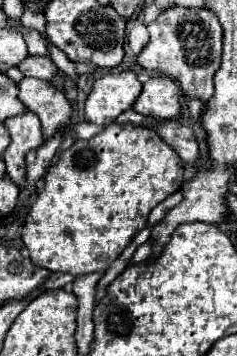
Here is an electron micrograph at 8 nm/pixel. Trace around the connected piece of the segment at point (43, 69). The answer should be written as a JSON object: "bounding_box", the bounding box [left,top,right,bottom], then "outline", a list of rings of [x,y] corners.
{"bounding_box":[18,55,58,81],"outline":[[[28,55],[18,65],[18,69],[28,77],[36,77],[36,79],[44,79],[44,81],[50,81],[54,77],[54,73],[58,71],[56,65],[48,57],[34,57],[34,55]]]}

